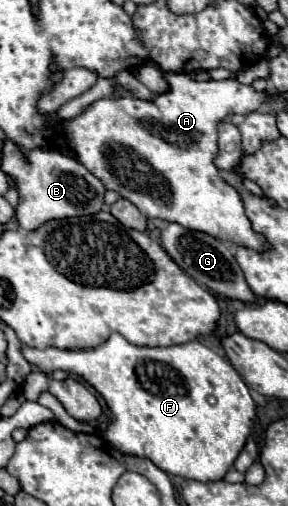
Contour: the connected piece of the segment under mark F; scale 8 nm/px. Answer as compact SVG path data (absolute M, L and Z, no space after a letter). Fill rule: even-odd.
M113 333L101 347L91 351L63 351L57 347L35 349L23 345L21 353L25 359L29 359L29 363L35 363L45 373L63 369L67 373L77 373L87 383L91 383L103 395L115 417L103 437L121 453L153 459L153 463L157 463L157 467L161 467L165 473L181 475L201 483L219 481L231 469L233 461L251 435L255 421L255 401L247 385L225 357L211 353L211 349L201 341L189 341L171 347L139 347L129 343L123 335Z

